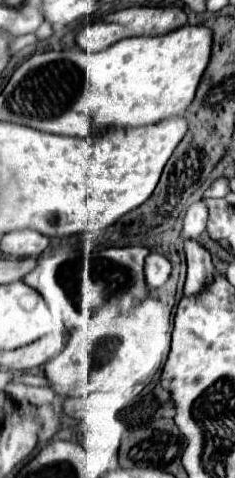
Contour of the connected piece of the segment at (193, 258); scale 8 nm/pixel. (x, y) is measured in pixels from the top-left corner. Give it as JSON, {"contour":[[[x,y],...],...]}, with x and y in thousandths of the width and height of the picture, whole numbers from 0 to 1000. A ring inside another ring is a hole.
{"contour":[[[787,504],[787,533],[796,533],[796,588],[787,588],[787,617],[838,617],[889,588],[906,588],[915,559],[898,550],[898,533],[864,521],[838,504]]]}

